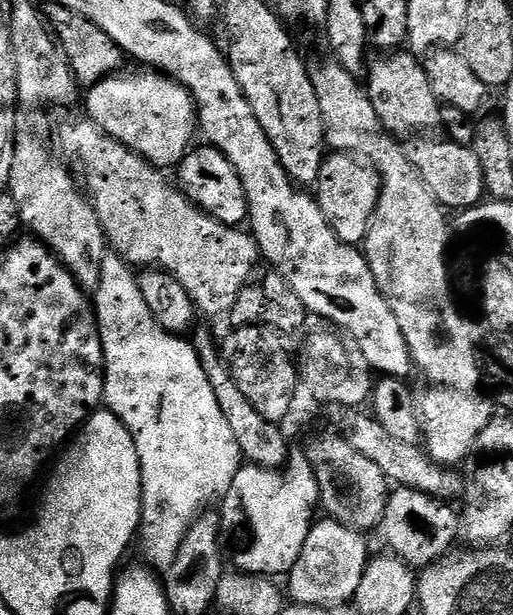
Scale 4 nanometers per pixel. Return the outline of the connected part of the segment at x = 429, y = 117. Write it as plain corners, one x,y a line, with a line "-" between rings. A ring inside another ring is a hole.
406,49
395,50
393,53
382,53
377,57
379,59
369,60
368,70
364,75
364,86
370,92
370,100
380,121
386,126
387,131
402,144
408,161
412,161
414,168
422,174
423,181
428,185
428,189
432,189
436,201
442,204
443,208
477,207
483,202
486,191
486,178
482,172
482,166
473,146
461,147
456,141
446,136
446,130
442,124
443,106
438,102
436,93
432,93
432,85
428,81
428,73
423,60

